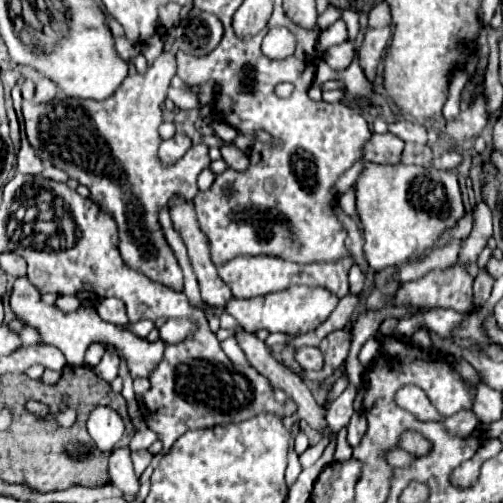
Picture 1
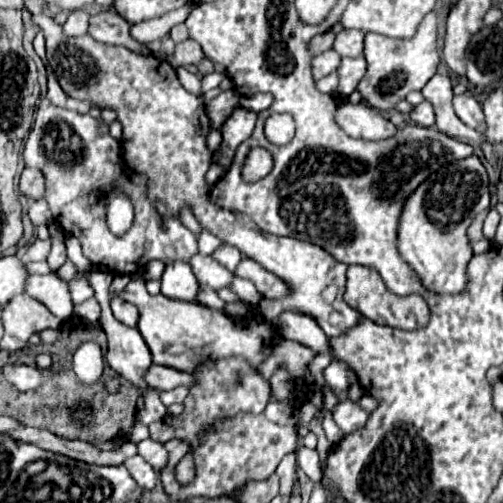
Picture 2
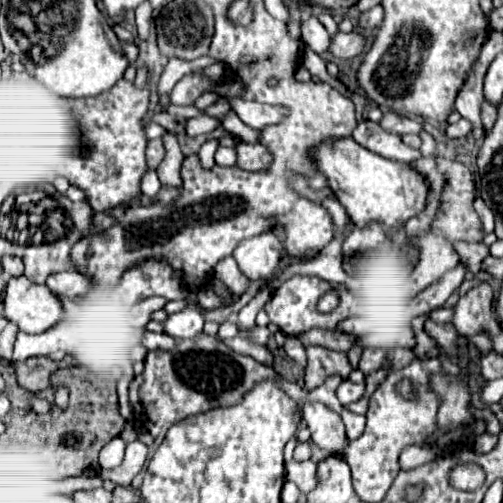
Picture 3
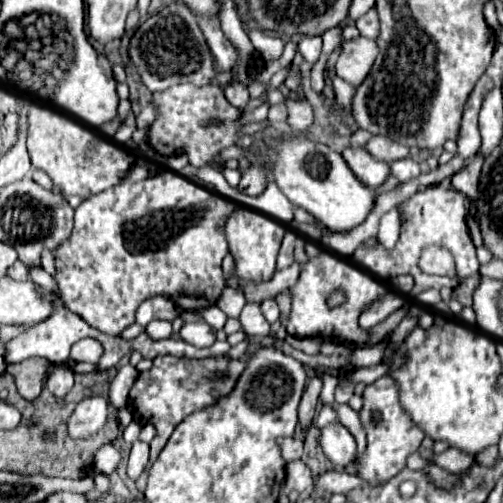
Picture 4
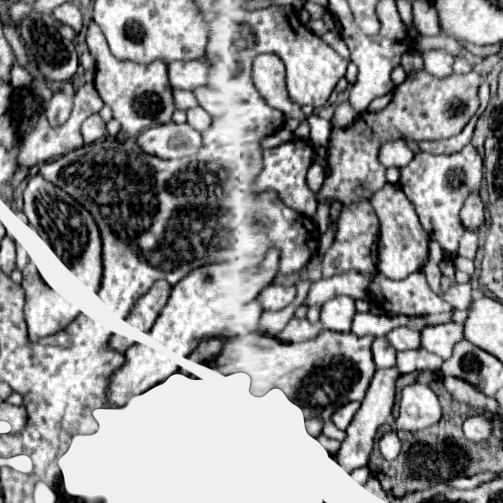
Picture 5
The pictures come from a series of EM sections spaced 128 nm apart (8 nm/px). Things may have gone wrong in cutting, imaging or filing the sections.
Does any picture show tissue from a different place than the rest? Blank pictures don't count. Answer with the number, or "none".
none

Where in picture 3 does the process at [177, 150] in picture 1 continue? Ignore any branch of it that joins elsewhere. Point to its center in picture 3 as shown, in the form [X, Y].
[155, 153]

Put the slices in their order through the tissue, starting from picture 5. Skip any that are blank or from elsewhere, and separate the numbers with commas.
5, 2, 1, 3, 4

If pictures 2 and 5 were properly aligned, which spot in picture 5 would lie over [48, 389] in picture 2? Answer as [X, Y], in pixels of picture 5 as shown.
[459, 437]

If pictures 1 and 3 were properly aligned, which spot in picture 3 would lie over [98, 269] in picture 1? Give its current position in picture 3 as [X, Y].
[98, 259]

